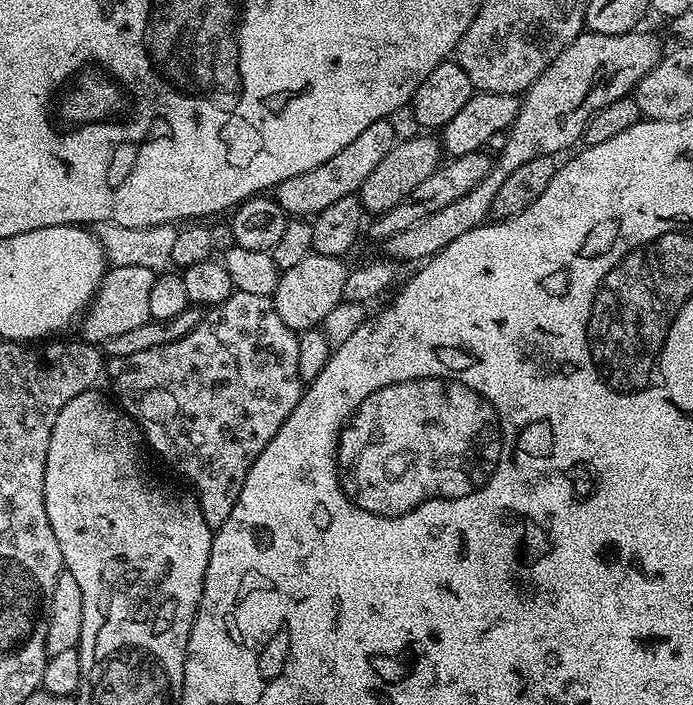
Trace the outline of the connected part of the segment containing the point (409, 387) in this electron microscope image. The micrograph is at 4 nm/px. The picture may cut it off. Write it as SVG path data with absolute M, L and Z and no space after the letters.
M444 372L404 376L404 380L376 384L340 420L336 440L332 440L332 476L336 476L336 488L348 500L348 508L392 524L392 520L404 520L404 516L420 512L424 504L456 504L456 500L488 492L488 484L496 480L500 460L504 460L504 440L508 440L504 436L504 416L500 416L500 408L496 408L496 400L488 392L472 388L460 376L444 376Z

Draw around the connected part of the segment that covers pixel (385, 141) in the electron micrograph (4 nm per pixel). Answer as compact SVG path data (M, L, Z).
M389 119L373 122L371 126L366 126L366 130L362 130L362 134L358 134L358 138L354 138L354 142L350 142L350 146L342 146L342 150L338 150L338 154L334 154L334 158L330 158L330 162L322 162L322 166L312 166L310 170L306 170L306 174L286 178L281 184L276 185L274 198L289 217L315 218L322 210L326 210L326 206L338 202L338 198L357 195L362 182L366 182L366 178L370 178L370 174L376 169L378 162L382 162L382 158L386 158L386 154L390 154L390 150L397 142Z

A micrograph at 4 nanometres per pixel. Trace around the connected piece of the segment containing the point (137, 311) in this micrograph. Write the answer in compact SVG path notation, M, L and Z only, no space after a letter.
M118 265L109 267L92 301L88 304L79 321L79 335L87 343L102 346L118 334L127 334L137 326L142 326L152 319L150 314L150 290L154 287L157 273L145 266Z

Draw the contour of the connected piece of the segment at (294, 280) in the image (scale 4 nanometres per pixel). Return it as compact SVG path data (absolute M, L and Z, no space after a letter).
M312 252L306 258L302 258L302 262L281 271L278 286L271 295L272 305L278 310L278 318L282 318L282 322L286 322L286 326L290 326L293 332L299 334L308 329L319 329L324 323L326 314L330 314L330 310L334 310L344 300L346 278L350 271L349 265L344 265L344 262L339 256Z

